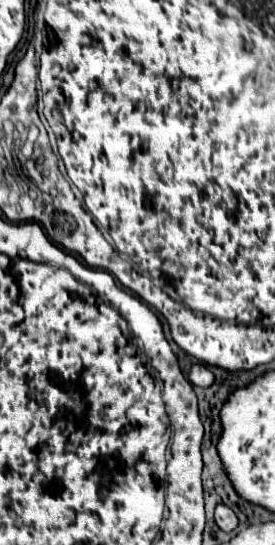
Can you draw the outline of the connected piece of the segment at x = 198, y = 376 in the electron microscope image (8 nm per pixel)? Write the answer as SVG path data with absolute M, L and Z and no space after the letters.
M193 365L191 367L191 371L189 371L189 381L193 383L193 385L197 385L197 387L211 387L213 385L213 381L215 381L215 377L213 377L213 373L205 367L205 365Z

